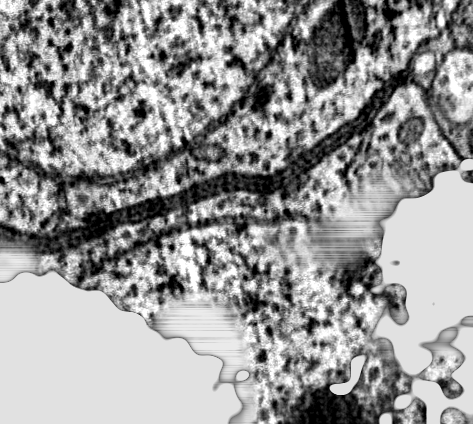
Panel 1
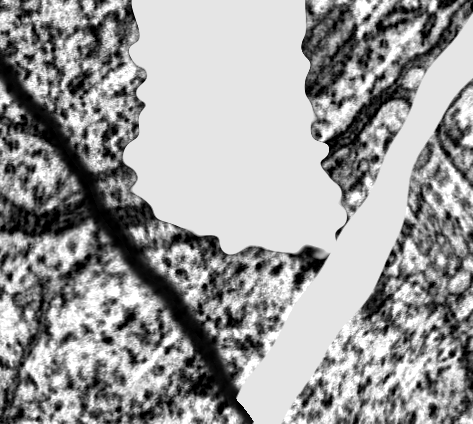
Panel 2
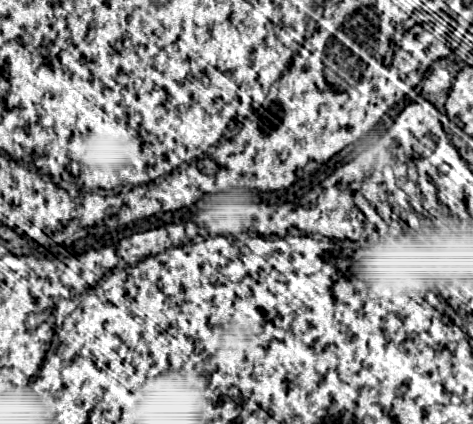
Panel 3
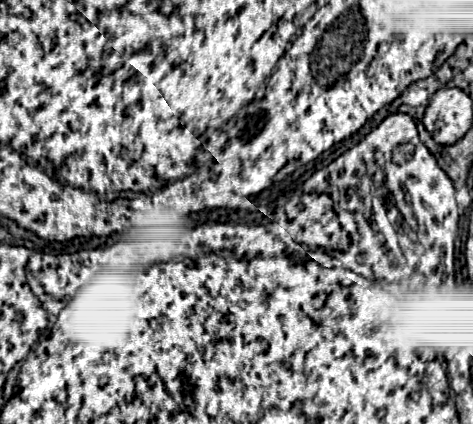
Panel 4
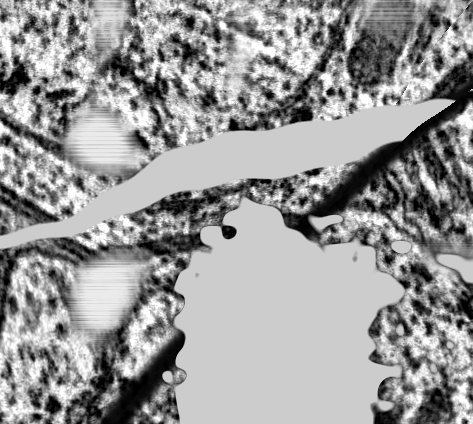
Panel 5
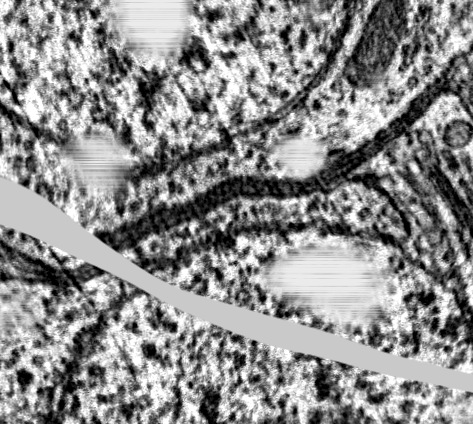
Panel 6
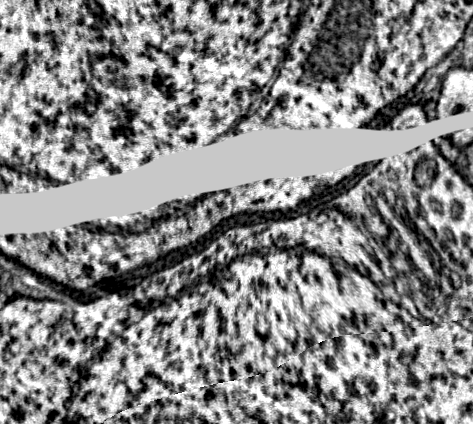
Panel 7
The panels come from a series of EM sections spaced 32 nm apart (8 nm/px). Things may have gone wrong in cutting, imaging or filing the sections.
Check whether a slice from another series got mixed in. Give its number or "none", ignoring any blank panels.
none

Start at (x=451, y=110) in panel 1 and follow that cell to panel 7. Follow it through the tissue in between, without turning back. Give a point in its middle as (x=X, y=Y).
(x=463, y=95)

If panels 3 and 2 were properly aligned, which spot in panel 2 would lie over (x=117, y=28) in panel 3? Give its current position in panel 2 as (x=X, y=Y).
(x=89, y=35)

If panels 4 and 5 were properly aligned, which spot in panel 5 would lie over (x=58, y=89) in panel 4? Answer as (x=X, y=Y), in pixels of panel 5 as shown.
(x=80, y=75)

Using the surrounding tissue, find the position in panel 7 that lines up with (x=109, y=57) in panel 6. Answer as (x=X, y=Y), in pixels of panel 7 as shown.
(x=83, y=90)

